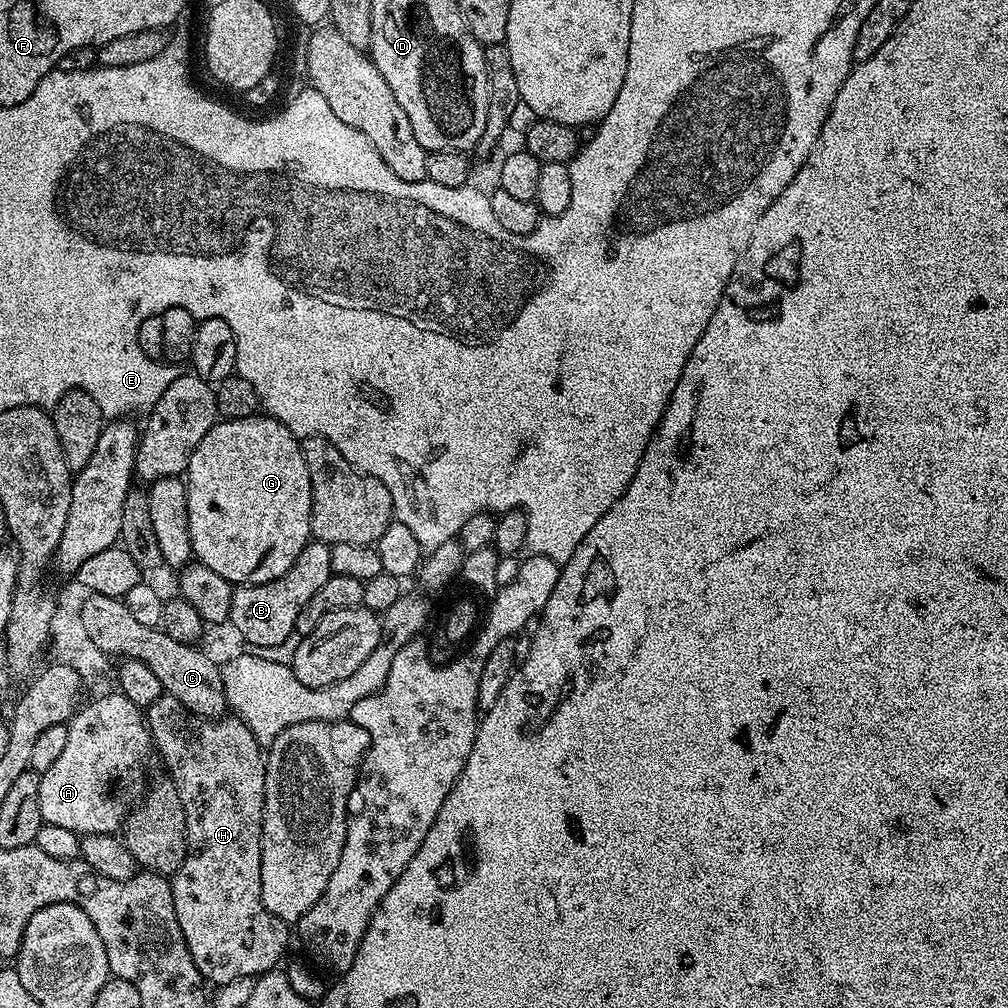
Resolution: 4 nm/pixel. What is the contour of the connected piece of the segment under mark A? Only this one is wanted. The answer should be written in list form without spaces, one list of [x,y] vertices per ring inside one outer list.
[[[112,690],[109,696],[100,696],[89,704],[81,703],[67,726],[68,737],[62,755],[54,762],[54,766],[50,766],[50,770],[40,773],[38,806],[42,810],[44,823],[62,826],[80,838],[90,834],[119,833],[129,812],[141,803],[146,791],[144,763],[148,755],[153,755],[154,745],[148,732],[145,713],[119,690]]]

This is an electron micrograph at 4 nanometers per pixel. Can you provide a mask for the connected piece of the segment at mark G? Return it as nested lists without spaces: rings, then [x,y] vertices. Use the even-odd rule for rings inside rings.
[[[267,414],[216,422],[194,450],[186,473],[192,555],[234,586],[282,578],[312,539],[312,487],[300,440]]]

